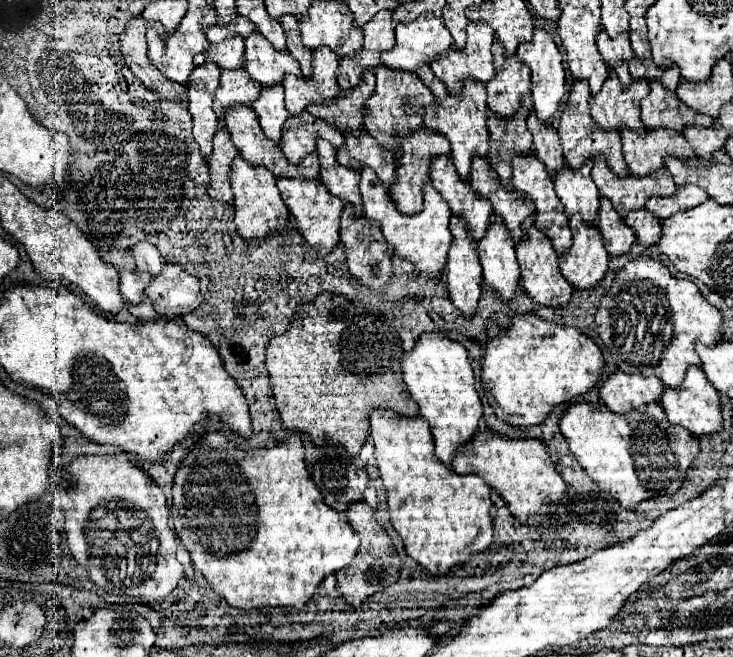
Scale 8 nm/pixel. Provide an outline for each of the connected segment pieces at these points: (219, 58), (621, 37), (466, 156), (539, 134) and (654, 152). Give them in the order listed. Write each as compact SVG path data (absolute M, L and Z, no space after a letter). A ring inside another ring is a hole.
M233 36L233 38L227 38L219 44L215 44L213 52L209 52L209 60L213 60L223 70L241 68L243 66L243 54L245 54L243 38Z
M601 28L599 30L599 36L595 38L597 40L597 46L599 46L599 52L603 56L603 60L617 72L619 80L623 86L629 86L633 80L631 80L631 74L629 74L629 60L633 58L633 50L631 50L631 44L629 44L629 34L617 34L615 38L609 38L607 32Z
M467 78L463 82L463 90L461 90L459 96L447 94L447 98L435 100L425 110L423 122L427 124L427 128L443 134L451 142L453 162L455 162L457 172L459 172L459 176L463 180L467 180L473 154L479 154L479 156L487 158L487 148L489 148L487 146L487 142L489 142L487 118L489 118L489 112L487 112L487 92L485 92L485 84L483 82L477 82L473 78Z
M531 110L531 118L527 118L527 128L533 134L533 150L537 152L537 158L547 166L551 174L557 174L565 164L557 130L551 124L539 122L535 110Z
M627 126L621 130L625 162L637 176L663 168L663 158L669 154L677 158L691 158L695 154L685 136L671 128L661 126L657 130L647 130L645 134L635 134Z

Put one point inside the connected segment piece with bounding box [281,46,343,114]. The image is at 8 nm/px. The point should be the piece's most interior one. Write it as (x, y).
(299, 92)

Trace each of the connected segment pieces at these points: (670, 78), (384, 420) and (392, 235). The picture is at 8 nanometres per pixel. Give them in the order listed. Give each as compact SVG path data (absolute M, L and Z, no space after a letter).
M673 64L671 68L665 68L663 72L661 72L661 84L667 88L667 90L673 90L675 92L675 88L677 88L677 84L679 84L679 68Z
M385 410L371 412L371 438L375 444L375 458L377 468L387 490L387 506L393 528L401 534L405 542L407 554L417 560L425 570L433 576L447 574L451 566L465 562L473 554L485 552L493 542L493 522L491 522L491 488L485 484L483 478L475 474L455 474L449 466L439 462L433 454L433 438L427 426L427 420L421 416L405 418L405 416L385 416Z
M369 166L361 168L361 196L363 196L363 208L365 208L365 216L371 222L379 222L385 234L385 240L391 244L391 248L407 258L411 264L417 266L417 270L427 276L437 280L439 274L443 272L445 264L447 264L447 250L451 246L451 232L449 232L449 218L451 218L451 210L447 208L447 202L441 198L441 194L433 188L431 180L427 180L423 184L423 210L407 216L401 214L395 206L395 202L391 200L387 188L383 186L383 182L373 174L373 170Z

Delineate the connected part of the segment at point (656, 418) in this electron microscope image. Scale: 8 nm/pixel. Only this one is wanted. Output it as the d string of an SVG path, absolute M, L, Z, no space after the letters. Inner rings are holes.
M601 402L571 404L559 418L559 430L581 468L623 508L635 508L647 498L679 490L685 472L699 454L699 440L683 426L667 422L657 402L629 414L615 414ZM639 432L643 434L639 436ZM647 432L657 436L647 436Z

